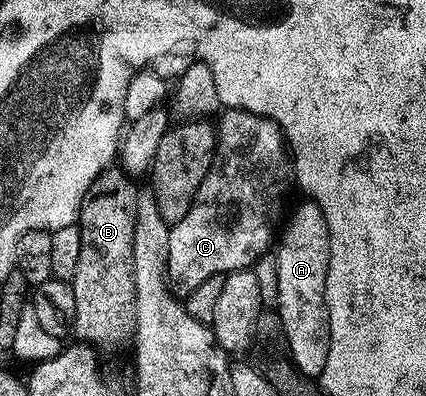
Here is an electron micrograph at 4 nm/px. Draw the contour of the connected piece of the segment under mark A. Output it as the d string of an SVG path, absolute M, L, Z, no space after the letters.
M304 199L293 211L282 233L283 229L274 249L278 263L278 303L274 309L282 319L294 363L307 377L316 379L326 367L326 355L330 351L330 319L326 307L330 235L322 211L311 199Z

